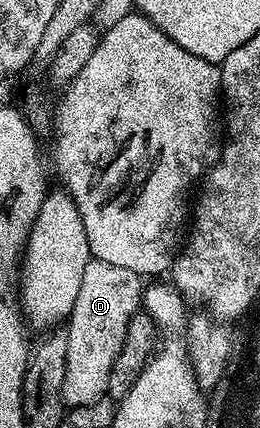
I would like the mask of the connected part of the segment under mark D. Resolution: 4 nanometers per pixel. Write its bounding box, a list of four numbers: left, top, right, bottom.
[63,257,145,407]

